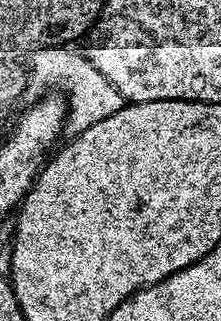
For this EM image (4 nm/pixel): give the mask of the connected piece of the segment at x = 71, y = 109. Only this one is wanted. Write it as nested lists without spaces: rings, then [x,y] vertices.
[[[62,46],[60,48],[41,48],[32,53],[27,60],[27,68],[31,73],[31,80],[38,84],[41,90],[56,90],[64,95],[67,101],[64,131],[70,137],[80,135],[96,122],[103,122],[103,118],[111,118],[120,108],[125,107],[126,100],[103,78],[103,74],[87,70],[87,60],[84,55],[76,52],[76,47]]]

